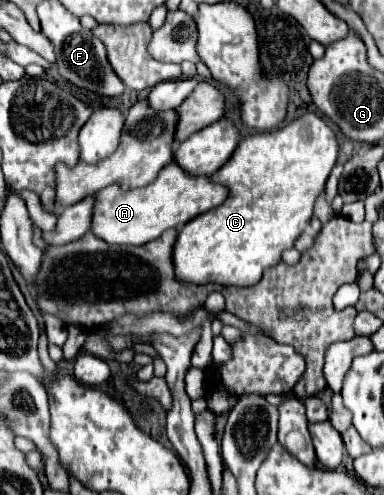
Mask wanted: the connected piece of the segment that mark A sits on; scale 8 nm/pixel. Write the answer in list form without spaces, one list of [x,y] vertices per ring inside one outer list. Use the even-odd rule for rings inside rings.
[[[175,162],[167,164],[159,176],[143,188],[133,188],[129,192],[121,192],[121,188],[111,186],[103,188],[95,194],[93,206],[93,224],[91,232],[97,238],[109,244],[129,244],[143,246],[149,240],[155,240],[169,228],[181,228],[195,216],[219,206],[227,198],[227,188],[221,184],[213,184],[205,176],[189,176]]]

